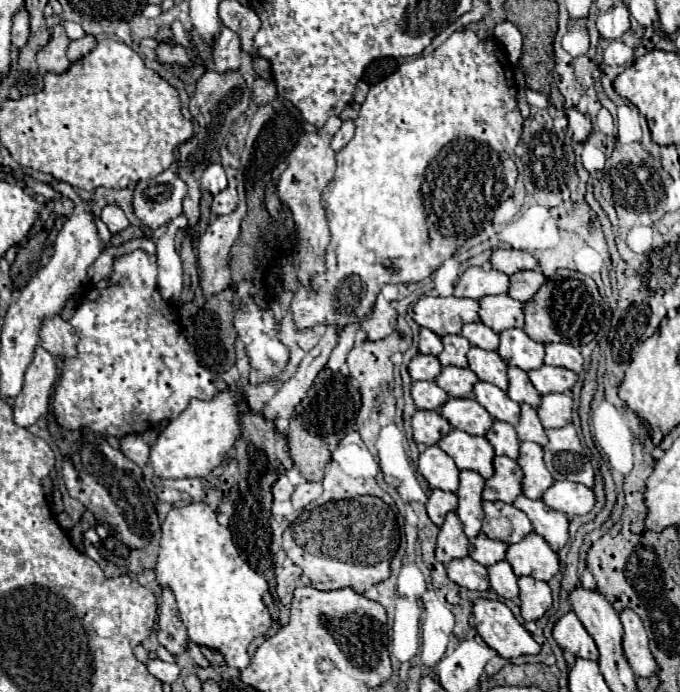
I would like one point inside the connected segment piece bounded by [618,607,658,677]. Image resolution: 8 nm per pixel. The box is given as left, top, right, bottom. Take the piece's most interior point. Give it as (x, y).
(635, 643)

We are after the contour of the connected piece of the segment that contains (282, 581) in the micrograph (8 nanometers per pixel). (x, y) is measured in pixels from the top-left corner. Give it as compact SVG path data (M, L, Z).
M286 558L280 568L276 568L276 587L274 587L274 597L278 603L284 607L290 607L292 593L300 583L302 570L294 565L290 559Z

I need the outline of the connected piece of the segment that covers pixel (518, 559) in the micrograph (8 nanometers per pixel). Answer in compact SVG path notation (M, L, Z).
M534 531L522 541L508 545L506 561L512 565L512 571L522 577L530 575L540 581L550 581L558 573L558 557Z

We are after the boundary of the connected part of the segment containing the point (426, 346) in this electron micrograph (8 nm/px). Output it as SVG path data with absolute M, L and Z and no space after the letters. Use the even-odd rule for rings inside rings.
M420 329L420 343L418 343L418 351L426 353L426 355L438 355L442 351L442 341L436 333L428 331L428 329Z

